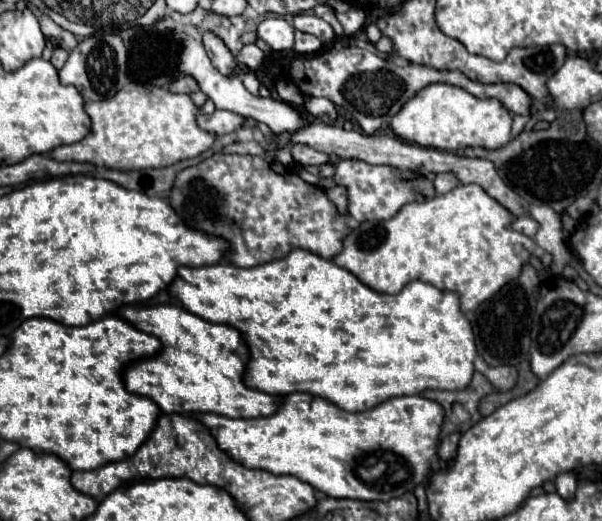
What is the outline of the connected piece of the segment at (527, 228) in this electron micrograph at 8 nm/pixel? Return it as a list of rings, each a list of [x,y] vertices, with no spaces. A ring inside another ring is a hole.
[[[514,217],[512,229],[522,231],[522,233],[524,233],[524,235],[528,235],[528,237],[534,237],[534,235],[536,235],[536,231],[540,229],[540,225],[538,225],[532,217]]]

